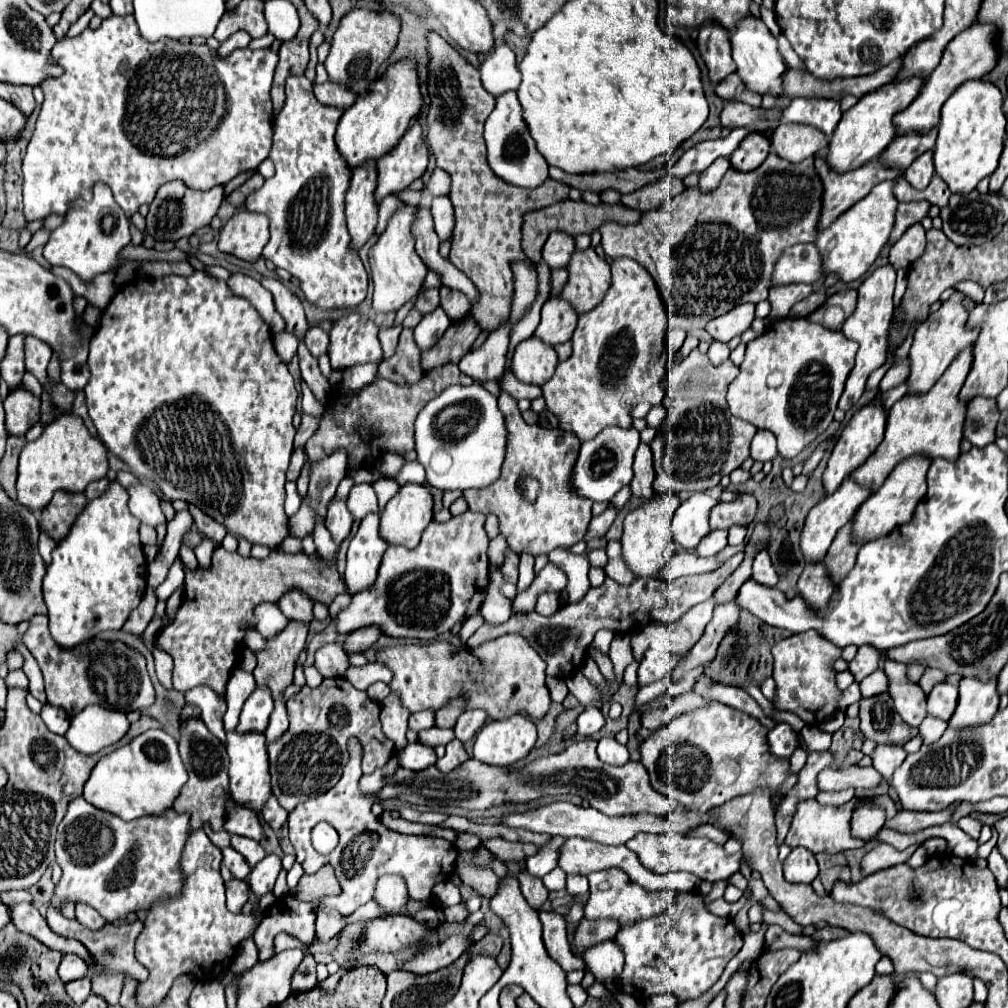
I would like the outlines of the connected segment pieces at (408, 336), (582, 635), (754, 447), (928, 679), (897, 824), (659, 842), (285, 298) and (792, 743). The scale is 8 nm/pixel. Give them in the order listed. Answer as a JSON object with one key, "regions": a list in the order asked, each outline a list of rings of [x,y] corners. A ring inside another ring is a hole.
{"regions":[[[[405,328],[395,354],[379,364],[381,378],[387,378],[399,386],[407,386],[419,382],[425,376],[421,368],[421,350],[415,348],[413,340],[413,328]]],[[[605,578],[605,582],[599,588],[589,588],[585,598],[577,604],[567,606],[567,618],[545,618],[539,612],[523,612],[523,614],[511,614],[511,618],[503,624],[483,624],[469,640],[467,644],[471,648],[483,644],[485,640],[503,636],[503,634],[521,634],[547,662],[547,676],[567,678],[579,666],[583,664],[587,646],[591,644],[595,632],[599,628],[611,628],[615,632],[633,632],[641,628],[641,624],[663,620],[661,610],[667,604],[669,586],[663,580],[635,580],[629,586],[621,586],[611,578]],[[643,612],[643,622],[639,620],[639,614]]],[[[757,430],[751,442],[751,458],[759,462],[767,462],[767,460],[773,460],[775,456],[777,456],[775,434],[771,434],[771,430]]],[[[925,668],[925,674],[923,674],[918,684],[925,692],[925,695],[928,696],[933,686],[939,684],[939,682],[943,682],[943,678],[945,678],[945,674],[941,670],[937,670],[937,668]]],[[[953,802],[947,810],[939,810],[939,812],[909,812],[909,810],[903,810],[893,820],[887,820],[885,826],[895,828],[895,830],[905,832],[905,834],[919,832],[919,830],[925,830],[929,826],[951,822],[951,810],[957,810],[957,806],[959,806],[959,802]]],[[[637,834],[635,838],[631,838],[631,842],[627,842],[627,848],[639,856],[643,866],[647,866],[657,874],[671,874],[685,870],[709,882],[729,880],[731,874],[739,870],[739,858],[741,858],[741,854],[731,856],[725,854],[723,846],[711,842],[709,838],[693,838],[683,834]]],[[[261,278],[261,284],[273,294],[277,312],[279,312],[279,314],[285,318],[285,322],[287,322],[287,330],[293,332],[293,334],[297,334],[299,338],[303,338],[305,332],[309,330],[309,324],[307,324],[307,320],[305,320],[301,300],[297,300],[297,296],[295,296],[293,292],[289,292],[279,280]]],[[[779,722],[775,724],[775,728],[769,730],[769,744],[771,744],[771,752],[779,758],[789,758],[791,752],[799,746],[791,726],[785,722]]]]}

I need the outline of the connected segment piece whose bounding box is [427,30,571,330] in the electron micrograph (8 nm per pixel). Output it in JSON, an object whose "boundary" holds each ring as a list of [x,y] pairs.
{"boundary":[[[435,30],[427,34],[427,44],[427,92],[431,98],[427,114],[427,140],[437,166],[451,176],[449,198],[457,220],[451,238],[449,262],[459,268],[481,292],[479,302],[471,308],[477,324],[483,330],[495,330],[507,318],[511,308],[513,278],[509,264],[513,260],[525,260],[521,250],[521,216],[569,198],[571,186],[547,180],[543,186],[523,190],[521,186],[509,186],[501,178],[495,178],[495,174],[491,174],[491,166],[487,166],[487,146],[483,140],[483,122],[493,110],[495,98],[483,88],[479,70]]]}

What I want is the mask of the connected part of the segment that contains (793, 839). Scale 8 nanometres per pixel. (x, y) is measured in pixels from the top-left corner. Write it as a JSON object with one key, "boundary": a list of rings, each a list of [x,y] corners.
{"boundary":[[[889,794],[865,796],[865,798],[857,798],[855,796],[851,802],[847,802],[843,806],[821,806],[815,798],[809,798],[809,800],[797,802],[797,808],[795,808],[795,814],[791,818],[791,826],[789,826],[789,834],[787,834],[785,844],[791,846],[791,848],[805,846],[805,848],[809,848],[815,854],[819,854],[819,852],[837,854],[837,852],[843,852],[843,850],[849,850],[849,848],[861,848],[861,846],[865,846],[865,842],[859,842],[857,838],[851,838],[851,830],[849,830],[851,814],[853,814],[855,806],[859,806],[861,802],[873,804],[873,806],[881,806],[887,812],[887,818],[893,818],[895,812],[897,812],[895,802],[893,802],[893,798]]]}

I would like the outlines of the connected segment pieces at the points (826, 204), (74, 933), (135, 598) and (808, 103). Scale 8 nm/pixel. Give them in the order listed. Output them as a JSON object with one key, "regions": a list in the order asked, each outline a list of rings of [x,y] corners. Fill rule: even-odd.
{"regions":[[[[815,158],[815,172],[819,174],[821,182],[823,182],[823,210],[821,210],[821,218],[817,222],[817,232],[827,228],[839,214],[843,214],[845,210],[849,210],[855,202],[859,202],[863,196],[867,196],[871,192],[873,186],[877,186],[879,182],[883,180],[889,180],[889,178],[897,178],[901,176],[899,170],[895,168],[885,168],[883,164],[879,164],[879,160],[873,160],[873,162],[867,162],[865,166],[859,166],[851,172],[845,172],[845,174],[837,174],[833,170],[829,170],[827,162],[823,158]]],[[[49,906],[49,910],[47,910],[47,924],[57,934],[67,936],[67,938],[75,938],[75,940],[83,942],[85,948],[89,948],[89,952],[93,954],[93,958],[97,962],[97,970],[101,968],[101,970],[107,970],[107,972],[127,972],[133,978],[137,978],[139,982],[145,982],[147,980],[147,968],[143,964],[139,964],[139,960],[135,958],[135,938],[143,930],[143,922],[141,920],[137,920],[133,924],[123,924],[123,926],[105,924],[101,930],[87,930],[77,920],[65,918],[61,914],[61,910],[57,910],[55,906]]],[[[111,480],[107,490],[83,508],[79,518],[73,522],[69,536],[63,538],[53,550],[53,560],[47,566],[47,574],[43,578],[43,596],[49,608],[49,630],[59,646],[73,648],[97,636],[99,632],[121,628],[129,612],[137,608],[145,594],[149,564],[139,542],[139,520],[127,510],[127,500],[127,488],[123,488],[117,480]]],[[[793,98],[781,118],[781,122],[799,122],[815,126],[827,136],[831,136],[839,120],[841,106],[837,100],[829,98]]]]}

